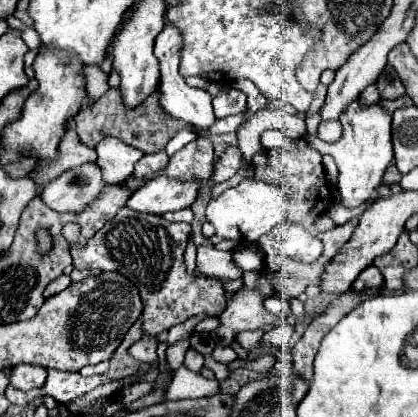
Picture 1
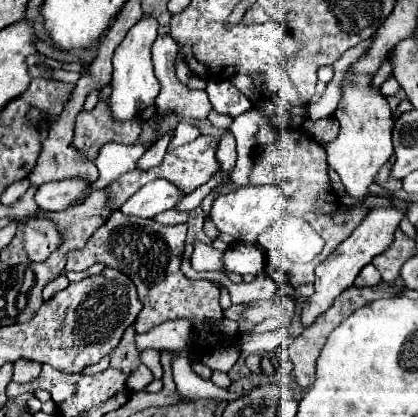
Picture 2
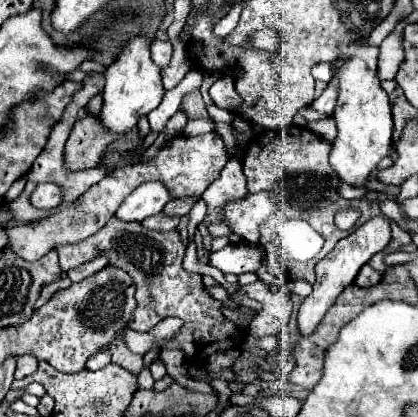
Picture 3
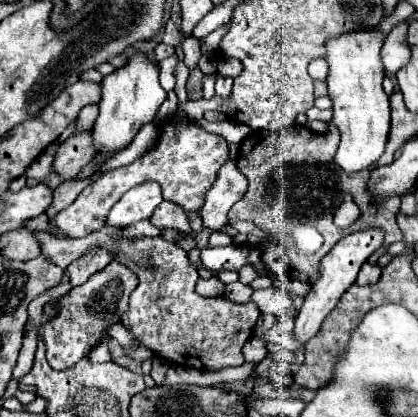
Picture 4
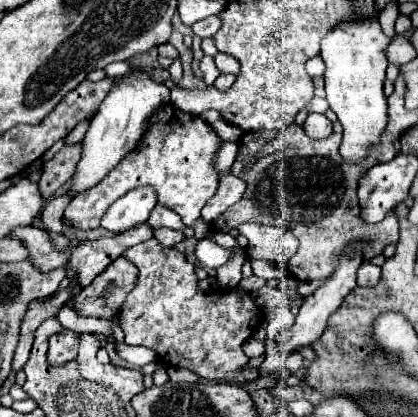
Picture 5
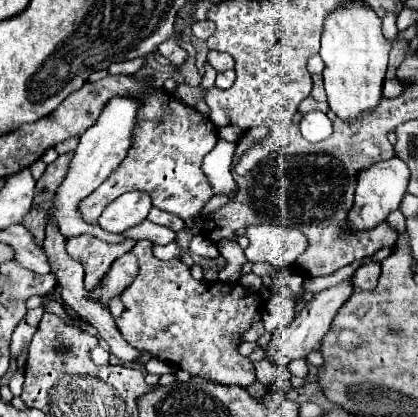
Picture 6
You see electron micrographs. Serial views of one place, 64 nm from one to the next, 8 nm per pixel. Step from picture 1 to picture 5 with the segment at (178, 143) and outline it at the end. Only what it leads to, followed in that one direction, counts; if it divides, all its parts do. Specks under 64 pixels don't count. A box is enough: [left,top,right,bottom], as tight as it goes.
[212,120,244,142]

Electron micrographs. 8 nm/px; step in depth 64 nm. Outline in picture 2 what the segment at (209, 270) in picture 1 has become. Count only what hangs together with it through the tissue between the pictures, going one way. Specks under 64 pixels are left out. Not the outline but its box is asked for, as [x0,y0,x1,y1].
[192,242,226,272]

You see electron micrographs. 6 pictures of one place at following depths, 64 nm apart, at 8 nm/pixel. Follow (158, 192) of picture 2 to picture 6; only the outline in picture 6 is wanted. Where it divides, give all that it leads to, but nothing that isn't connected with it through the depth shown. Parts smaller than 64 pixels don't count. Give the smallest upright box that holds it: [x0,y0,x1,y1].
[98,192,152,234]

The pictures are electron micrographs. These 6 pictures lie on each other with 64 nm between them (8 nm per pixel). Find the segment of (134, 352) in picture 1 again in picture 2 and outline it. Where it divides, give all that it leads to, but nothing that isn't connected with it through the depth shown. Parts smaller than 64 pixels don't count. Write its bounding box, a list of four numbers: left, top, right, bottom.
[140,350,162,378]

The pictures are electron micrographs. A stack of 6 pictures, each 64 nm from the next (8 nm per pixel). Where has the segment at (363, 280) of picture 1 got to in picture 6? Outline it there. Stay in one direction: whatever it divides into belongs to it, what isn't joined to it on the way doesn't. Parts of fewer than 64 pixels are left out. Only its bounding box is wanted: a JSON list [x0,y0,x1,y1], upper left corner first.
[352,262,380,290]

